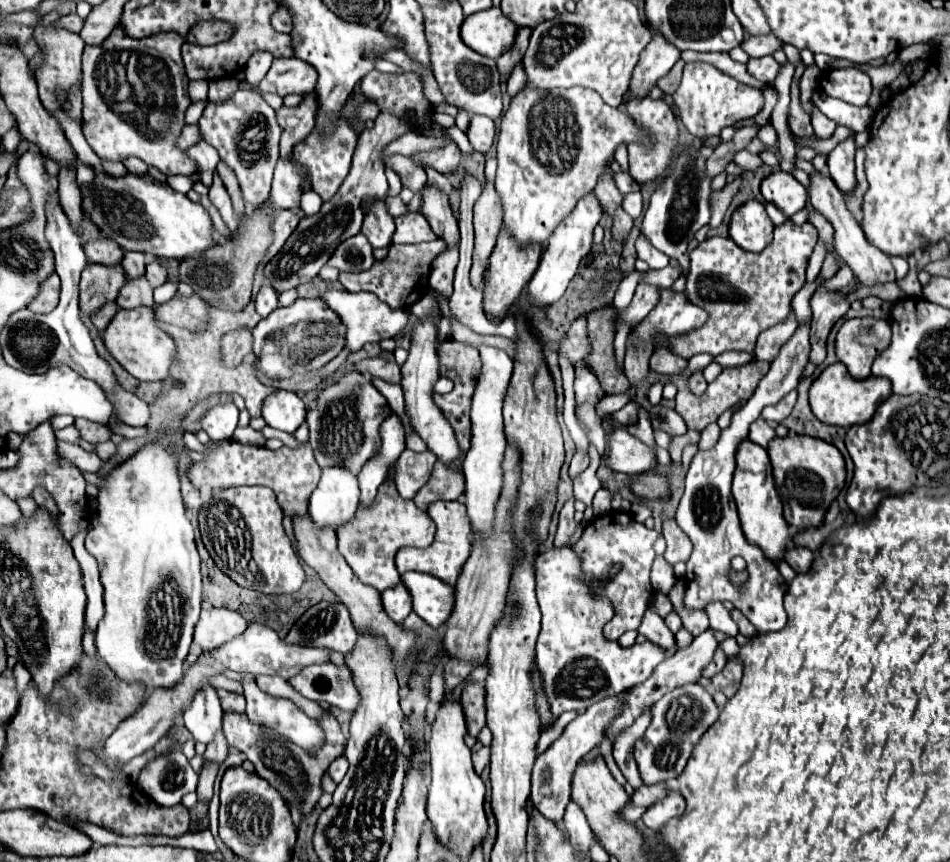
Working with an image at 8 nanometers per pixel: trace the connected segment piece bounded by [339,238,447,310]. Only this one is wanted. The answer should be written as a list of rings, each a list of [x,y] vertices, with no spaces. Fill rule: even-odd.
[[[437,238],[433,242],[423,242],[423,244],[391,244],[387,258],[377,260],[369,270],[363,272],[341,272],[339,274],[339,282],[343,284],[345,290],[349,292],[373,292],[377,294],[377,298],[381,298],[391,310],[395,308],[407,308],[413,302],[417,302],[429,288],[427,280],[429,280],[429,272],[431,272],[431,262],[433,258],[445,250],[445,242],[443,238]]]

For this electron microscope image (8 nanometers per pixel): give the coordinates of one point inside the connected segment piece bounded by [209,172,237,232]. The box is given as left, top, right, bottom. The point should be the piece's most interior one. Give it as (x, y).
(218, 195)

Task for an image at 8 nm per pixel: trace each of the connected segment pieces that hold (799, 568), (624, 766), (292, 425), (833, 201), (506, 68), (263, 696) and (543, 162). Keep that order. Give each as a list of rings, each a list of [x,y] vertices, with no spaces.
[[[791,546],[785,552],[785,562],[795,570],[795,572],[807,572],[813,564],[813,552],[809,548],[801,546]]]
[[[651,708],[645,710],[641,716],[637,716],[635,722],[631,726],[623,728],[613,740],[613,758],[619,766],[619,770],[623,772],[627,784],[631,784],[633,788],[639,788],[643,784],[643,780],[639,778],[635,758],[633,758],[633,746],[645,734],[649,722],[651,722]]]
[[[275,390],[263,400],[263,418],[271,428],[293,434],[305,422],[305,404],[295,392]]]
[[[813,174],[811,176],[811,188],[809,188],[809,202],[817,212],[821,212],[827,222],[833,226],[833,248],[835,252],[853,268],[855,276],[859,278],[859,284],[863,286],[873,286],[877,282],[891,282],[895,280],[895,270],[887,254],[883,254],[879,248],[871,246],[859,226],[859,222],[853,218],[853,214],[847,210],[845,198],[835,186],[835,182],[829,176],[823,174]]]
[[[527,26],[519,28],[513,46],[497,60],[497,68],[499,68],[499,72],[501,72],[503,78],[507,78],[507,76],[511,74],[513,66],[515,66],[517,62],[521,62],[525,50],[527,50],[527,44],[529,44],[529,36],[531,36],[531,28],[527,28]]]
[[[245,680],[245,682],[243,682],[243,688],[245,688],[245,698],[247,698],[247,718],[249,718],[253,724],[275,730],[277,734],[285,736],[287,740],[291,740],[293,744],[301,746],[301,748],[303,748],[305,752],[309,752],[309,754],[315,754],[315,752],[325,744],[325,732],[323,732],[319,720],[309,718],[303,710],[297,708],[295,702],[291,702],[289,698],[275,698],[275,696],[271,696],[271,694],[259,690],[257,684],[251,682],[251,680]]]
[[[525,84],[525,88],[511,98],[509,110],[501,118],[497,134],[497,180],[495,188],[503,202],[503,222],[519,240],[519,244],[541,242],[543,248],[551,230],[569,214],[575,200],[595,188],[605,162],[615,154],[619,144],[631,144],[635,140],[647,140],[635,120],[627,118],[621,110],[607,106],[595,90],[573,86],[539,90]]]

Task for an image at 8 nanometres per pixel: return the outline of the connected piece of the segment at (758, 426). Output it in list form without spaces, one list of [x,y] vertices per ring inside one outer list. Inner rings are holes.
[[[759,418],[755,424],[751,424],[751,428],[749,428],[749,440],[751,440],[751,442],[767,448],[769,440],[773,440],[773,438],[775,438],[773,426],[769,426],[763,418]]]

